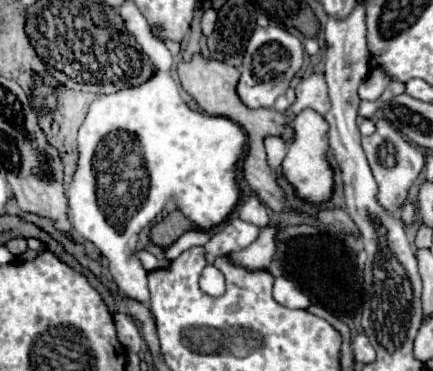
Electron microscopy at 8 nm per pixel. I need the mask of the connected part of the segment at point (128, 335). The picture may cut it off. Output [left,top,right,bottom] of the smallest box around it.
[114,314,142,352]

